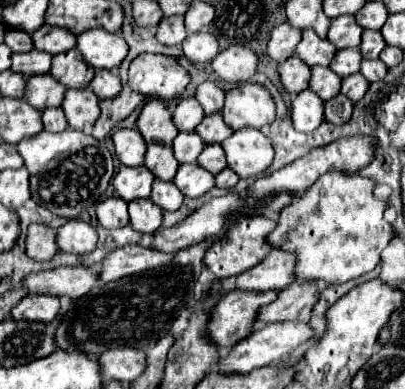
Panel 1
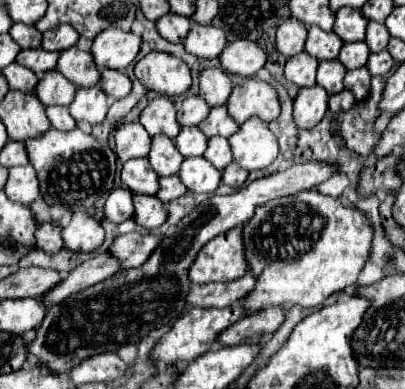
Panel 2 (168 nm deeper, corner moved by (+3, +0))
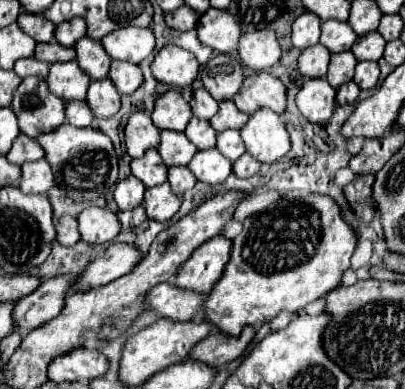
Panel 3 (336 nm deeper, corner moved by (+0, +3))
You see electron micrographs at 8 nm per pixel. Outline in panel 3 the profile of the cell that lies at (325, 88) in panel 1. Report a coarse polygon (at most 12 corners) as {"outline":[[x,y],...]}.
{"outline":[[351,51],[331,55],[327,81],[333,89],[353,79]]}

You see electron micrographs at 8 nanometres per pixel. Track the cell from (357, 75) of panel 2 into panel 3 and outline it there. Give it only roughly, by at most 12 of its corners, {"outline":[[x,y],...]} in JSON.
{"outline":[[361,61],[353,81],[361,89],[373,89],[379,81],[379,65]]}

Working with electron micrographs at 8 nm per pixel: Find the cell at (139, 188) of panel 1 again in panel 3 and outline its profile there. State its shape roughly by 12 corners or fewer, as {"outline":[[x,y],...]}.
{"outline":[[157,149],[133,159],[131,171],[145,187],[167,181]]}

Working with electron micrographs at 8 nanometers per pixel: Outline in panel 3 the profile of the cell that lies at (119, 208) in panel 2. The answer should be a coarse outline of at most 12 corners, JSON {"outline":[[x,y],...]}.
{"outline":[[131,175],[115,187],[119,211],[143,203],[145,185]]}

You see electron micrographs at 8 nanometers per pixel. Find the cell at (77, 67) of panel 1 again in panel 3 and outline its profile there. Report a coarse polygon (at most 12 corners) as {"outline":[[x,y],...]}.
{"outline":[[89,37],[75,43],[75,61],[91,79],[105,79],[111,57]]}

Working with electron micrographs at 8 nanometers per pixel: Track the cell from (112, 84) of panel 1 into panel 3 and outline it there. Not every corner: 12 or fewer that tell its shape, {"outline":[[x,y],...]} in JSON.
{"outline":[[111,61],[109,79],[119,95],[143,83],[141,69],[127,61]]}

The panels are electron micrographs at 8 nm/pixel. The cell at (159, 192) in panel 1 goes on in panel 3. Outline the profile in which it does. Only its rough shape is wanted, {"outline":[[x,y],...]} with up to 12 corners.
{"outline":[[171,167],[171,191],[183,195],[197,179],[187,167]]}

